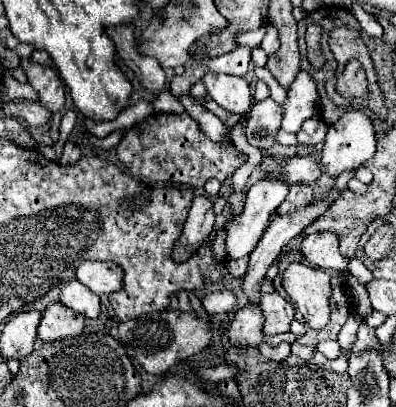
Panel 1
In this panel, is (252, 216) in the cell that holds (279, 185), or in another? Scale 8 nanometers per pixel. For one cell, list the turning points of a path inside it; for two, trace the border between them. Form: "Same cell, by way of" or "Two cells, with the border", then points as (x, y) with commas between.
Same cell, by way of (263, 204), (251, 214)

